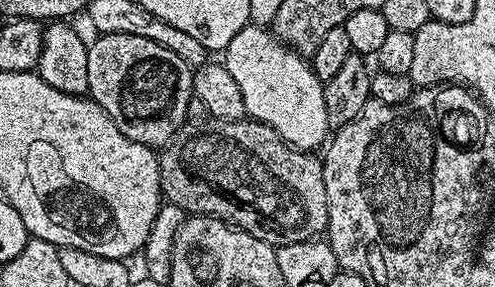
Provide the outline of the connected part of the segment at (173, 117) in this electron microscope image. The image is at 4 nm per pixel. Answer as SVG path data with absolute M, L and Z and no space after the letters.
M115 33L114 35L98 34L94 43L88 44L87 53L87 95L94 103L97 103L111 121L131 141L141 143L145 147L154 149L164 148L165 144L173 139L176 133L187 119L187 105L194 98L193 73L194 68L189 67L183 61L183 57L175 57L171 49L159 45L155 41L147 41L147 37L135 37L127 33Z

